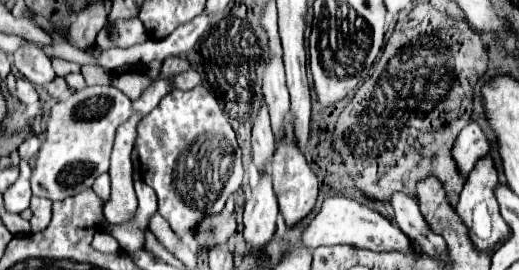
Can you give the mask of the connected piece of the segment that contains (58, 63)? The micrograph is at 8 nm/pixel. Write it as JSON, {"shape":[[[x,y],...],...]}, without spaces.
{"shape":[[[52,57],[52,67],[58,75],[66,75],[70,71],[76,71],[76,63],[70,63],[70,61],[64,61],[64,59],[58,59],[58,57]]]}

